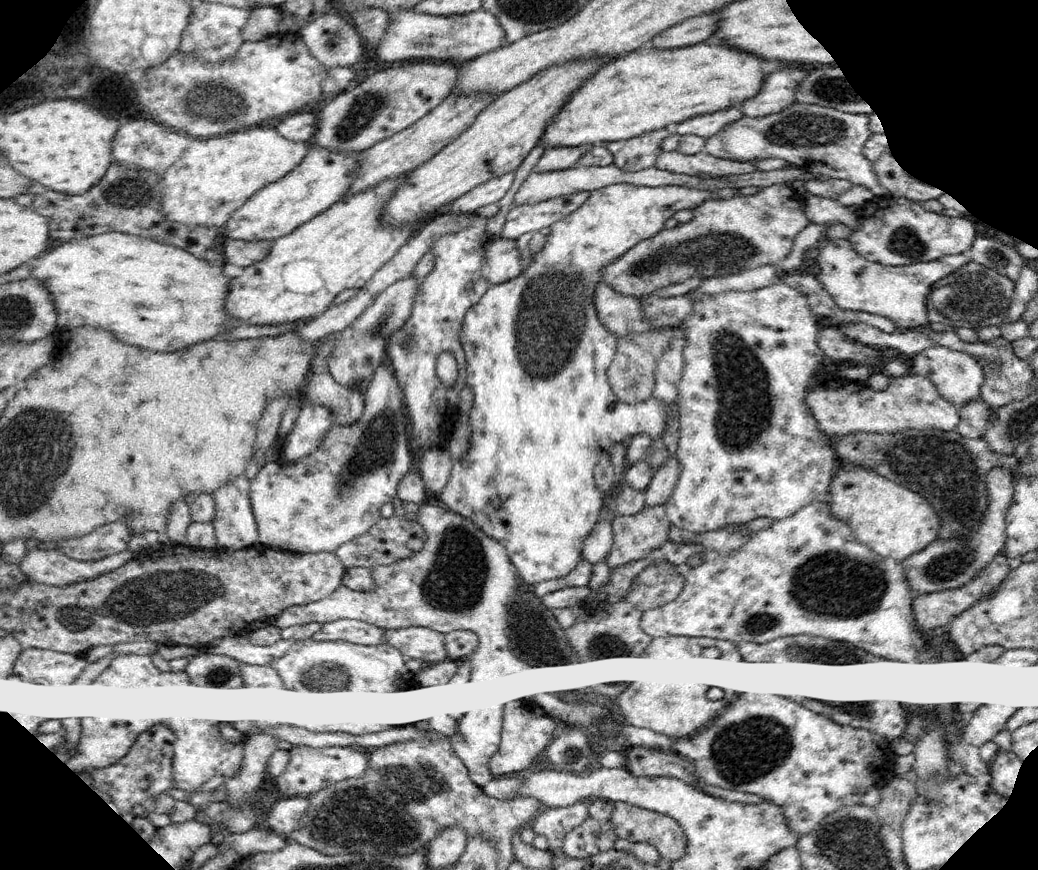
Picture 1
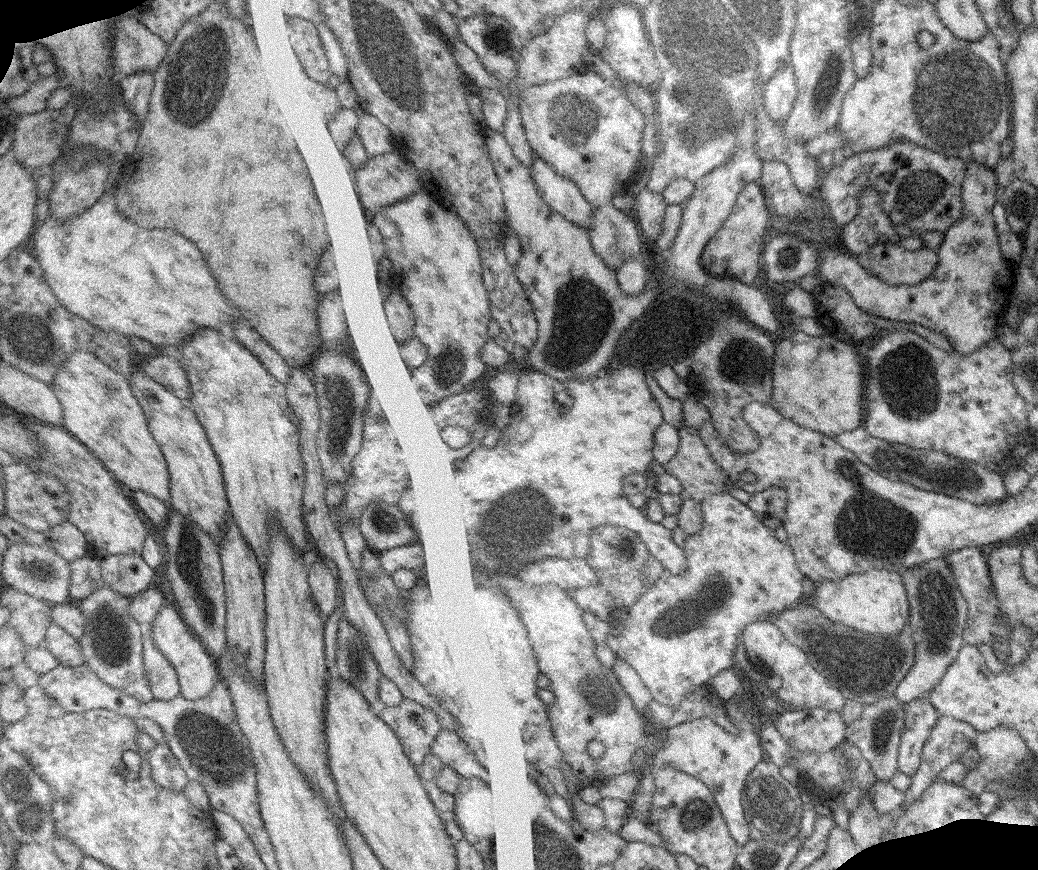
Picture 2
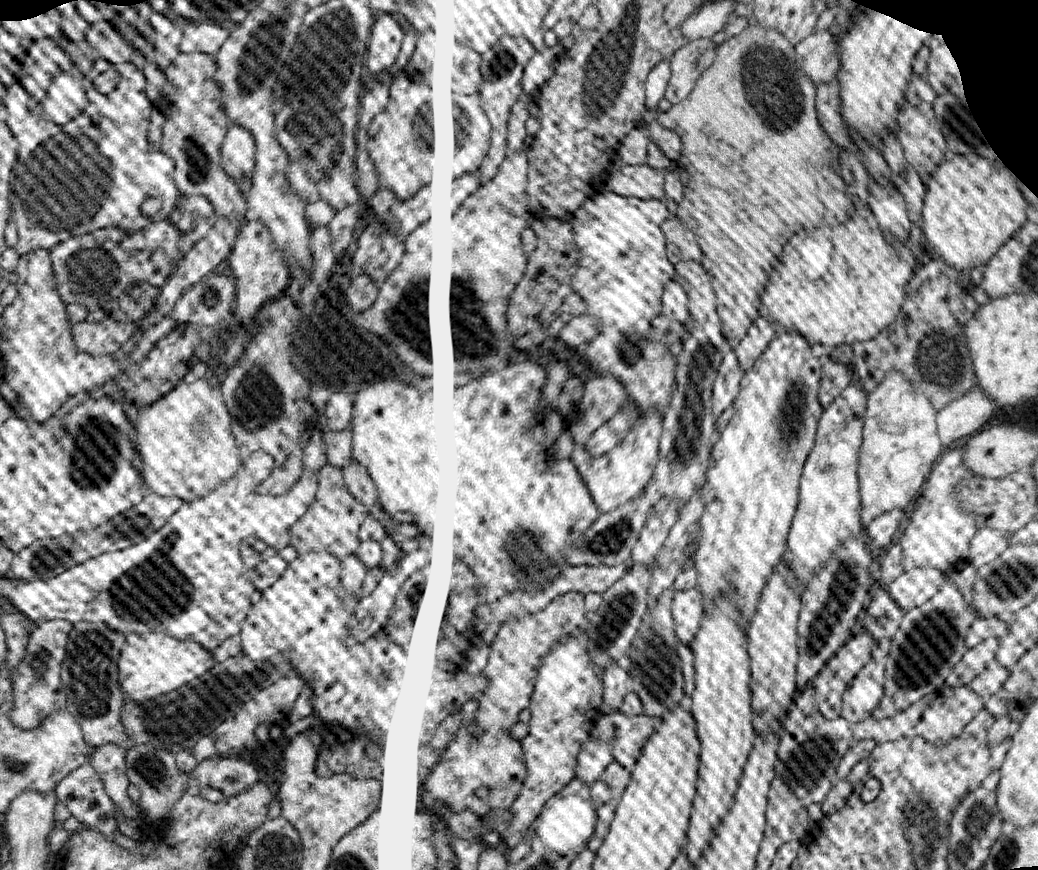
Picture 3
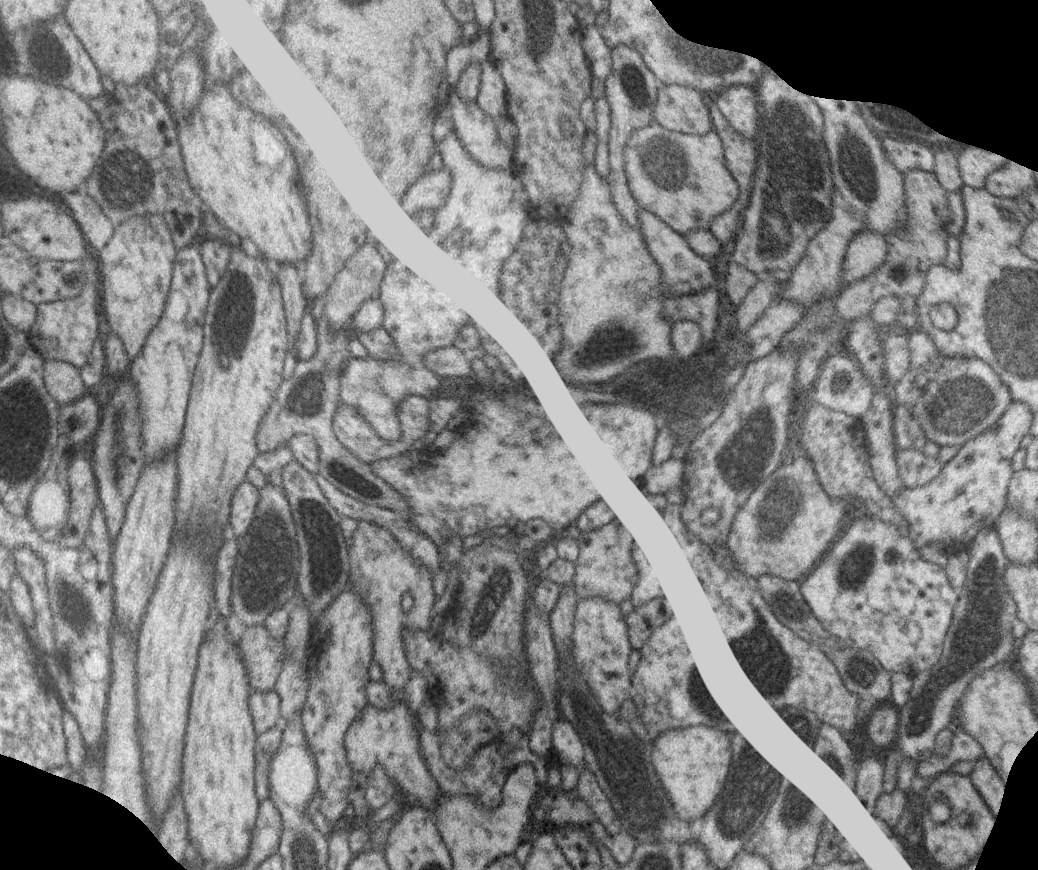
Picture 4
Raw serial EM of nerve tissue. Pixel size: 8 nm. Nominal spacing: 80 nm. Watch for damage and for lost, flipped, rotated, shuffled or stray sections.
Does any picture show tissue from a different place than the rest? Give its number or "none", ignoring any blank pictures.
none

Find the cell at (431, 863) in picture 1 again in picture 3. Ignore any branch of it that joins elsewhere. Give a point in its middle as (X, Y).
(239, 153)

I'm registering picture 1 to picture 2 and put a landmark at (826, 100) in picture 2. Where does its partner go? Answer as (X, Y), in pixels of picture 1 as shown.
(491, 863)

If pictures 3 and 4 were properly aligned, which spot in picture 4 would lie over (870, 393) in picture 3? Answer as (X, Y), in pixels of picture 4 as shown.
(179, 237)

